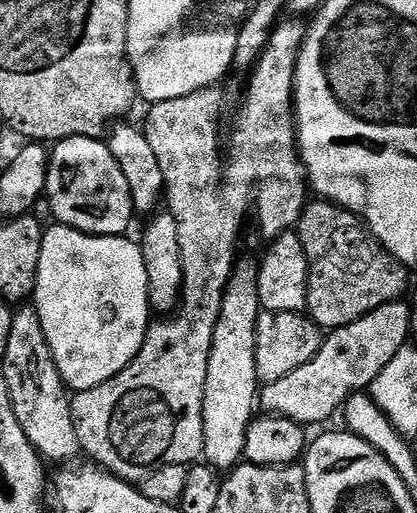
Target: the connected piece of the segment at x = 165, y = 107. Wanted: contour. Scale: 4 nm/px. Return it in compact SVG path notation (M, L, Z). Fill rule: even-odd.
M291 19L295 21L284 20L276 26L273 35L267 44L267 50L259 56L259 63L254 69L250 70L247 81L247 94L243 97L243 106L239 109L239 114L235 117L235 130L231 133L231 146L227 149L227 178L223 178L223 153L219 150L219 120L223 117L223 93L222 88L214 87L197 91L195 94L185 95L181 99L170 99L164 102L152 104L147 109L147 125L145 132L149 139L149 147L157 158L157 163L161 166L161 175L163 176L163 192L165 194L165 209L177 219L177 231L181 238L181 255L183 256L183 295L179 299L177 315L170 319L155 319L148 324L147 334L143 340L141 351L113 379L101 383L101 387L93 387L89 391L75 393L71 397L71 414L73 423L77 427L77 439L79 440L80 450L84 454L88 453L90 460L98 468L112 473L114 477L119 477L123 481L138 483L143 481L153 471L161 471L161 467L170 465L186 465L198 462L203 457L203 435L202 435L202 400L205 399L205 381L209 368L210 348L213 347L213 333L217 328L218 317L221 315L222 299L225 297L226 287L230 277L234 275L239 252L239 236L243 233L243 224L247 221L247 216L255 212L255 217L259 220L259 229L267 236L267 239L280 237L281 234L294 230L299 224L301 215L307 209L309 204L309 185L305 180L305 170L302 160L299 156L299 139L295 127L295 72L297 71L297 59L303 46L304 39L307 38L308 26L302 25L302 20Z

